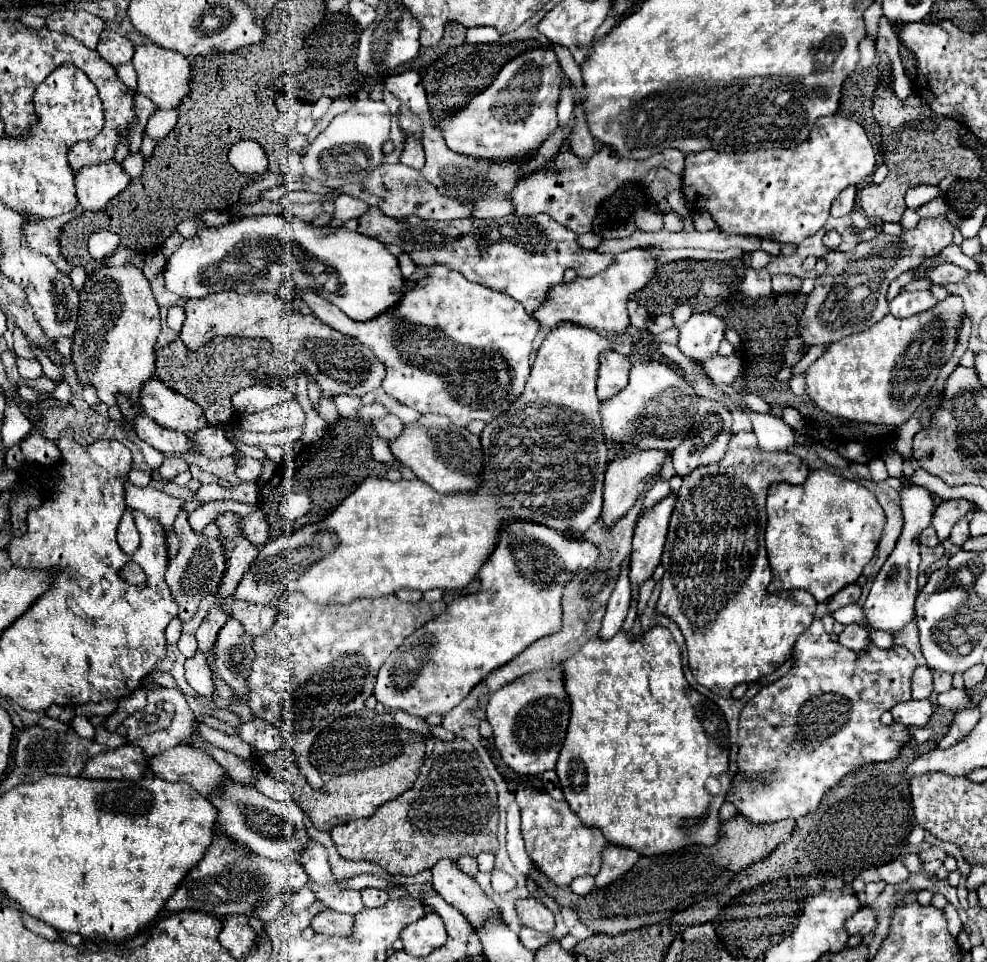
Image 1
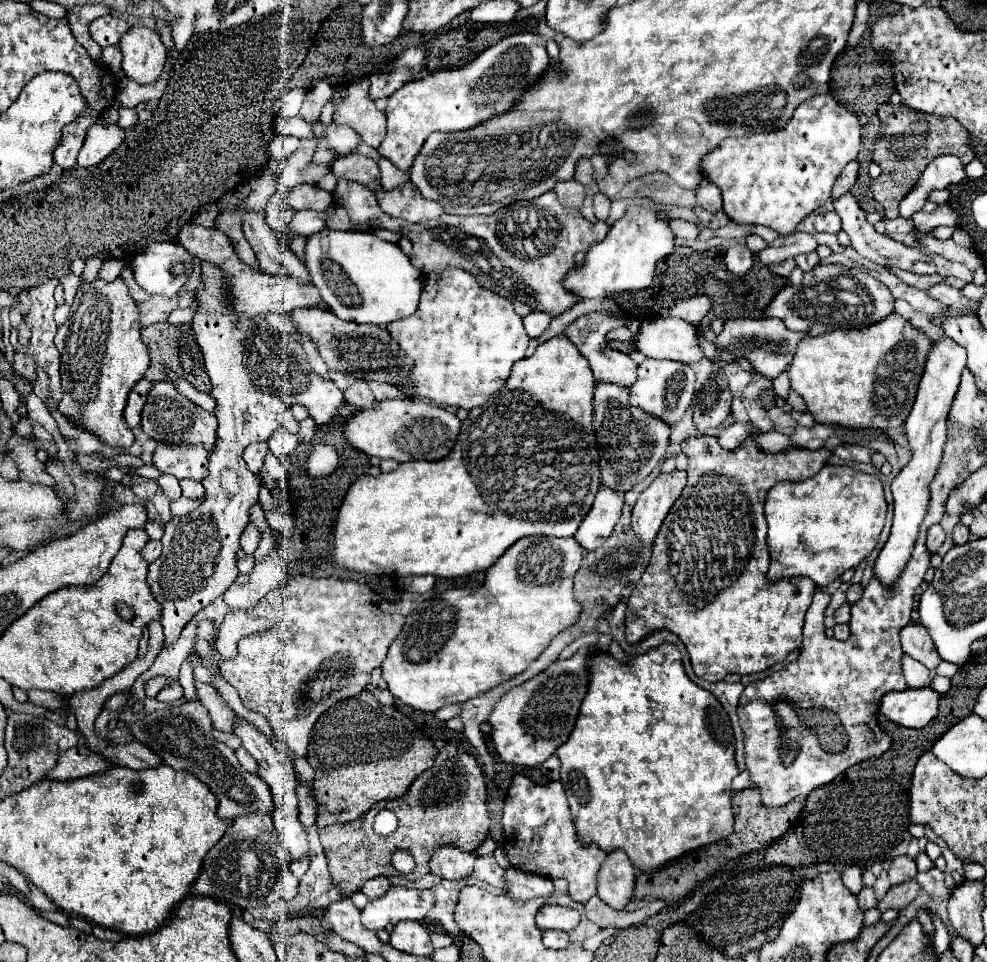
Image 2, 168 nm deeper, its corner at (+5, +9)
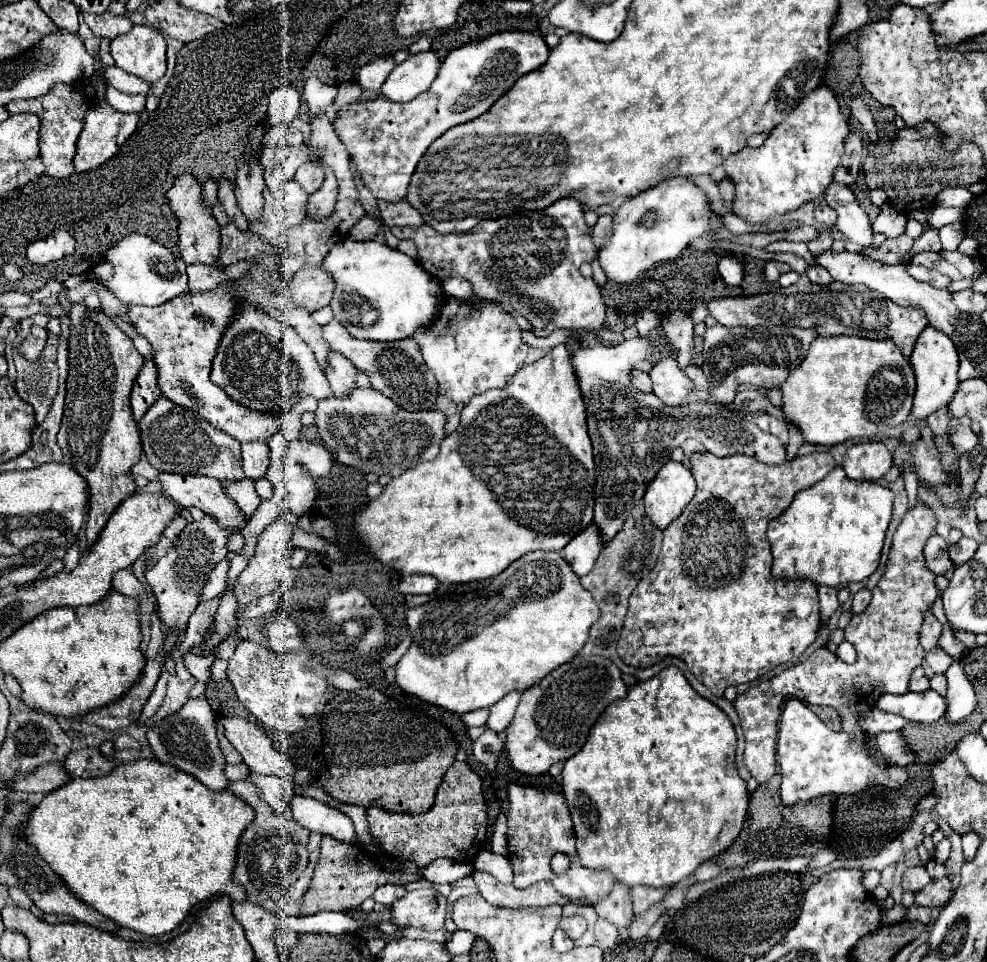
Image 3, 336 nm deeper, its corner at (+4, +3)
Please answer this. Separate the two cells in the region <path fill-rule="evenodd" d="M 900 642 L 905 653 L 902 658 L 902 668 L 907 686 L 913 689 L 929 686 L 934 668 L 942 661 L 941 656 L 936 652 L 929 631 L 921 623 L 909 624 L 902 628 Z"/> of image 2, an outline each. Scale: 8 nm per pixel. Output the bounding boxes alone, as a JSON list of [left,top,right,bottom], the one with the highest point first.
[[900,623,942,673],[902,655,933,688]]

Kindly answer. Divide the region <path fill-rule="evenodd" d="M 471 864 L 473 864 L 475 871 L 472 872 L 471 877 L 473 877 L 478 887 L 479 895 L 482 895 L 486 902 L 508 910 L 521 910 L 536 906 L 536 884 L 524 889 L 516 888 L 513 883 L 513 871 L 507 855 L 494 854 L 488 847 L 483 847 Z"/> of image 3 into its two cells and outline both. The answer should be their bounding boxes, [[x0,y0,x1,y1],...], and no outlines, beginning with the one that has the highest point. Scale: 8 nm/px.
[[471,847,513,884],[472,872,536,910]]

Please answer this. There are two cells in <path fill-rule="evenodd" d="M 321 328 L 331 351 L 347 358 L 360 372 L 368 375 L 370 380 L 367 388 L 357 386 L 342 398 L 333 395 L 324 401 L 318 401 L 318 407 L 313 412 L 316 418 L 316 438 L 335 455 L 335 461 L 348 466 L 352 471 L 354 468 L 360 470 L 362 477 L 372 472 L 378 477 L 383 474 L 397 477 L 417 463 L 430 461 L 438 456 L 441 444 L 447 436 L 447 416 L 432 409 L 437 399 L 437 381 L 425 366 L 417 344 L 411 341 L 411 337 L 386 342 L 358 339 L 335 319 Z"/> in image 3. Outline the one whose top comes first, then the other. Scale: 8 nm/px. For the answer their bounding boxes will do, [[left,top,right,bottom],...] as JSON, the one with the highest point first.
[[322,319,437,412],[313,385,447,477]]

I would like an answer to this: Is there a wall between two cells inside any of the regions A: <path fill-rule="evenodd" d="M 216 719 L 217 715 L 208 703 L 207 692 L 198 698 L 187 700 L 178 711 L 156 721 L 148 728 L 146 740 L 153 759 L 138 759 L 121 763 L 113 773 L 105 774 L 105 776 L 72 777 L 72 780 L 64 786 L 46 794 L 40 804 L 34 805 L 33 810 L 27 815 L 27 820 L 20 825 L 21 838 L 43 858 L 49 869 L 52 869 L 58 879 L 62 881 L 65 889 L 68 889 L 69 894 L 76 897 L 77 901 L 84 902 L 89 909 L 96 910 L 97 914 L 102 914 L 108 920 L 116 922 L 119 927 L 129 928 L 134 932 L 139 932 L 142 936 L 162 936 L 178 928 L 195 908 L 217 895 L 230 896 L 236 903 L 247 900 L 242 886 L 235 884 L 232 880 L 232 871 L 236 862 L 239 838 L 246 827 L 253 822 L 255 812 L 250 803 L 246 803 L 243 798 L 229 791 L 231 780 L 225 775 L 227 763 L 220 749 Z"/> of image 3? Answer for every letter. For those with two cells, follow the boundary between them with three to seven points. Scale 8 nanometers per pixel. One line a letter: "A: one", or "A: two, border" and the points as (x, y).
A: two, border (153, 759), (165, 765), (173, 765), (189, 773), (214, 791), (228, 791)

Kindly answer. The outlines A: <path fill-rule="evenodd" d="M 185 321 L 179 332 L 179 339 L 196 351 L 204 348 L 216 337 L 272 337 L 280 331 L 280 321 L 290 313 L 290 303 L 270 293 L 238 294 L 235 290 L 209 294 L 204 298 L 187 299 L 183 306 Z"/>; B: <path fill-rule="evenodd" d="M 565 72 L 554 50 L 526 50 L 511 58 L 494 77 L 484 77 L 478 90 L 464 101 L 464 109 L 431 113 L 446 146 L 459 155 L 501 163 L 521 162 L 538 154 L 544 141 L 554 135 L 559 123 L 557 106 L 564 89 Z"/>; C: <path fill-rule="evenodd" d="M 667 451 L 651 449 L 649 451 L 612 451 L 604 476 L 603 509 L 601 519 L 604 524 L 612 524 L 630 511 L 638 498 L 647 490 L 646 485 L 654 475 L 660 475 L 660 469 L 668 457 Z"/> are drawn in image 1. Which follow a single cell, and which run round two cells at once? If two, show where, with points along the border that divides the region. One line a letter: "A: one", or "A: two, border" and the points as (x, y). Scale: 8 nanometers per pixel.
A: one
B: one
C: one

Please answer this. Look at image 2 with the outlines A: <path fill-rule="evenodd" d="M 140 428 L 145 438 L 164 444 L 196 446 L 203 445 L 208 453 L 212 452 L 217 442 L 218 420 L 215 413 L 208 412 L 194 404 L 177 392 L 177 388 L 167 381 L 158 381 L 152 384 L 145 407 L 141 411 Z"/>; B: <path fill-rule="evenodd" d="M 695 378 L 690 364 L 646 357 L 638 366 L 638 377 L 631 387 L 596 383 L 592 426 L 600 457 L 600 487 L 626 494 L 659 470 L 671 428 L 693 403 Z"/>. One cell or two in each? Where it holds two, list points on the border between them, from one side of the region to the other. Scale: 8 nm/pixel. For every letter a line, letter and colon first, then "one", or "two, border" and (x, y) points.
A: one
B: two, border (630, 387), (629, 401), (633, 405), (663, 419), (671, 427)

